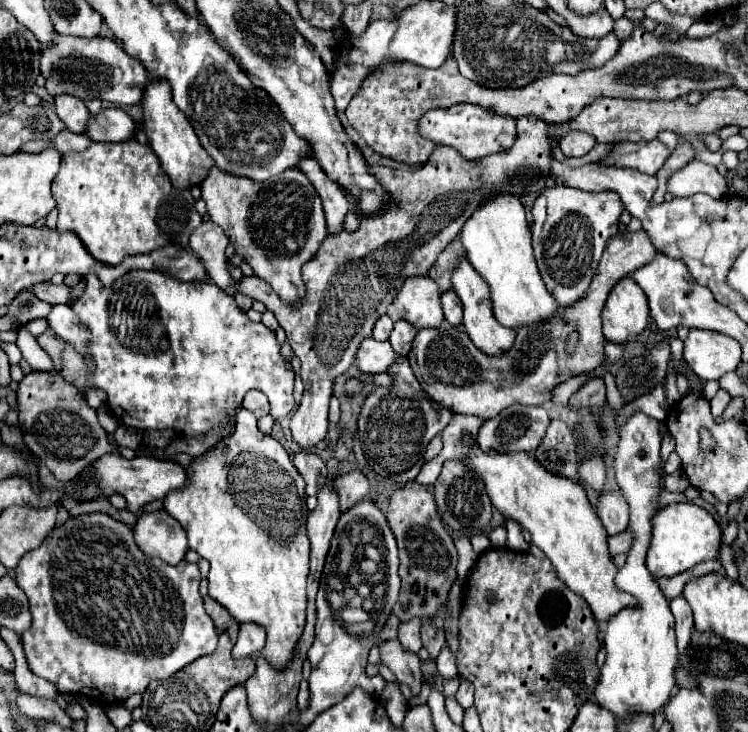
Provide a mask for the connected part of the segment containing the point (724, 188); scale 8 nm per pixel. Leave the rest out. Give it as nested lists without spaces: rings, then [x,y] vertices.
[[[689,161],[685,167],[675,171],[667,183],[669,193],[677,197],[689,197],[695,193],[707,193],[711,197],[721,197],[729,193],[729,185],[719,171],[701,161]]]

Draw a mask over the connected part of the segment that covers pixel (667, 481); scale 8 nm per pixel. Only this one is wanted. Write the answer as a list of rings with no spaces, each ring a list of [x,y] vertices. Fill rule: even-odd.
[[[679,469],[679,471],[663,477],[663,487],[669,489],[669,491],[679,491],[679,493],[683,493],[683,491],[689,487],[689,481],[687,481],[685,473]]]

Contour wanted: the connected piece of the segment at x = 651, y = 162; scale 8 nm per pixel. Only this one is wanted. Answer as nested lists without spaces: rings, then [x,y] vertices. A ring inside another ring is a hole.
[[[655,139],[655,141],[639,141],[639,143],[627,143],[617,141],[611,145],[611,151],[607,157],[603,157],[599,163],[605,167],[627,167],[637,169],[647,175],[655,175],[663,163],[667,161],[669,153],[667,147]]]

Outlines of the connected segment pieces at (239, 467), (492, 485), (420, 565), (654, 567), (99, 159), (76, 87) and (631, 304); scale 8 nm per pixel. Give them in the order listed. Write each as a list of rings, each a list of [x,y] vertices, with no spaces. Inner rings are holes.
[[[239,409],[235,435],[225,443],[217,443],[201,457],[195,457],[185,473],[189,475],[185,487],[169,491],[163,503],[167,513],[185,529],[189,547],[209,561],[209,595],[237,621],[265,625],[267,645],[261,649],[261,655],[265,653],[265,659],[271,659],[277,669],[287,667],[305,627],[307,607],[305,587],[309,571],[309,539],[305,535],[305,519],[309,511],[305,507],[307,495],[303,477],[293,467],[283,445],[257,429],[257,417],[247,409]]]
[[[475,443],[469,447],[467,461],[485,481],[493,505],[501,515],[515,519],[533,537],[533,543],[549,557],[557,577],[581,595],[597,621],[609,621],[625,607],[635,607],[635,597],[615,587],[617,567],[607,547],[607,531],[591,507],[585,489],[571,479],[549,475],[537,459],[521,453],[493,455],[483,453]]]
[[[415,481],[407,483],[395,489],[385,517],[399,549],[401,591],[393,605],[393,615],[397,615],[399,621],[409,621],[413,617],[431,619],[447,601],[447,593],[457,579],[457,549],[441,523],[433,493]]]
[[[669,503],[653,515],[651,543],[645,565],[655,577],[673,577],[693,569],[701,561],[709,561],[719,555],[721,549],[721,527],[701,507],[693,503]]]
[[[137,139],[123,143],[91,143],[89,149],[77,153],[69,151],[61,155],[61,169],[53,179],[53,197],[57,201],[57,231],[75,233],[83,247],[99,263],[117,265],[127,255],[145,255],[153,247],[167,243],[187,245],[189,235],[201,225],[201,215],[195,209],[195,199],[189,189],[177,189],[171,185],[167,173],[161,167],[159,157],[149,145],[141,145]]]
[[[57,35],[57,43],[41,51],[41,75],[45,77],[45,87],[51,95],[69,93],[81,99],[97,97],[117,105],[139,105],[149,83],[145,67],[131,55],[125,55],[125,49],[117,41],[107,37],[71,39]]]
[[[623,277],[611,289],[611,293],[609,293],[607,301],[605,301],[601,319],[603,319],[603,335],[611,343],[625,343],[629,337],[639,335],[647,327],[647,321],[649,321],[647,299],[645,299],[645,293],[641,291],[641,287],[637,287],[637,283],[633,283],[631,277]]]

